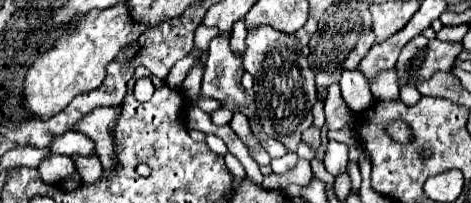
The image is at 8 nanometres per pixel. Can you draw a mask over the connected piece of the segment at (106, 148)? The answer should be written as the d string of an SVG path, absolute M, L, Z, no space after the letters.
M121 105L117 107L95 108L93 112L85 114L71 130L81 132L87 138L95 140L95 150L99 150L99 160L107 172L115 168L115 156L113 156L113 138L111 138L111 125L113 125L119 114Z

